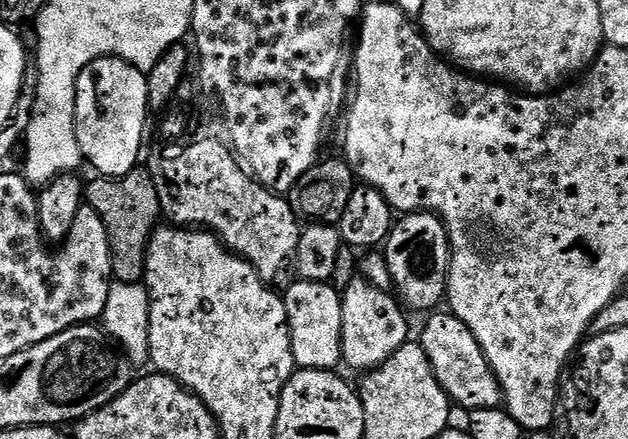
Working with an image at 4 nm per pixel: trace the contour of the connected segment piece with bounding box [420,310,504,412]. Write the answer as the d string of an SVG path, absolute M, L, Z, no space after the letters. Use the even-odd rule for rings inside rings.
M444 310L437 311L429 318L420 343L425 350L427 357L433 368L435 378L441 384L441 388L447 393L450 400L458 407L462 406L466 412L471 412L478 409L494 409L500 408L503 405L504 393L501 390L500 383L497 376L494 374L492 367L490 367L487 358L485 358L484 351L481 350L480 344L473 336L473 332L466 326L464 322L453 315L451 312Z

